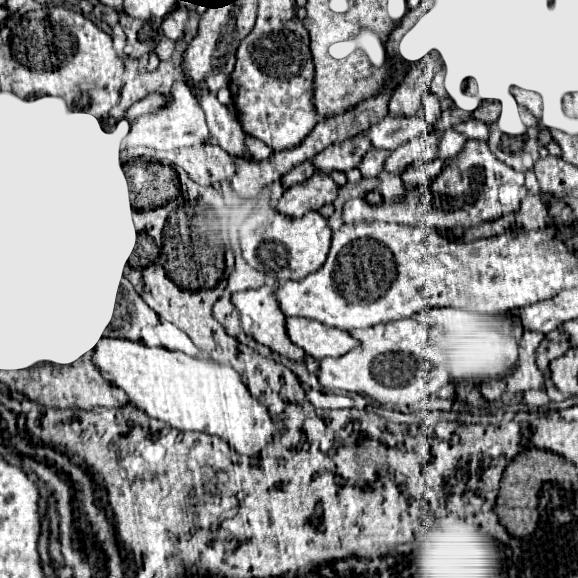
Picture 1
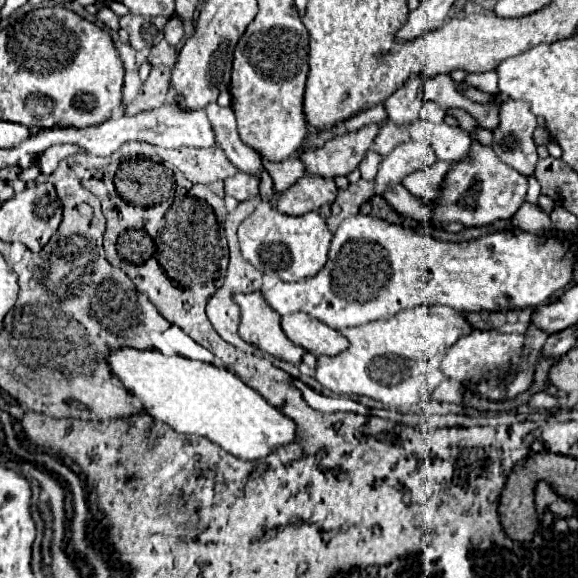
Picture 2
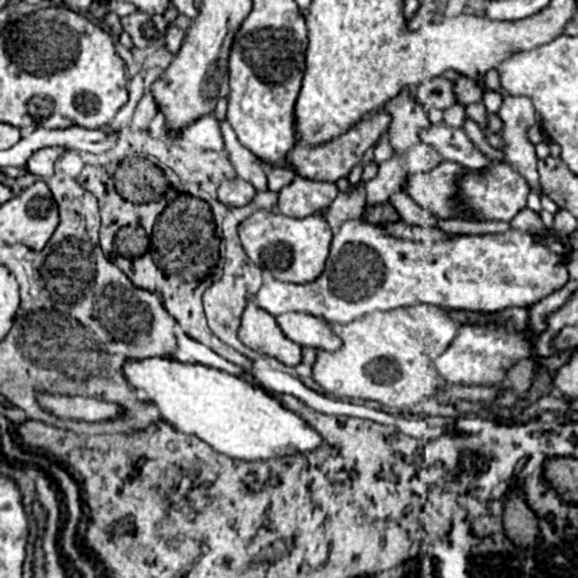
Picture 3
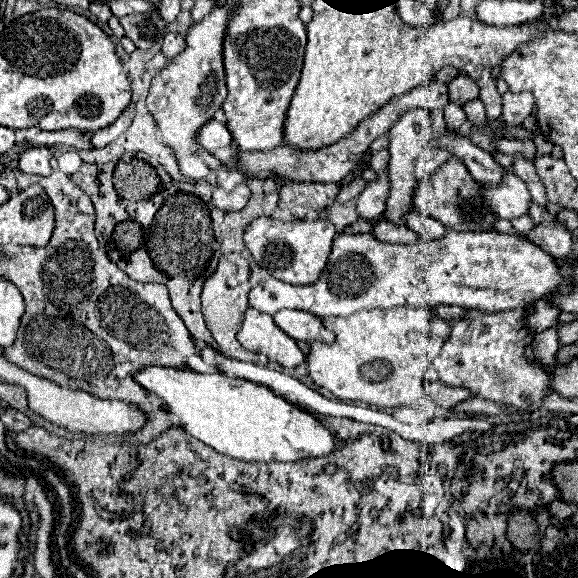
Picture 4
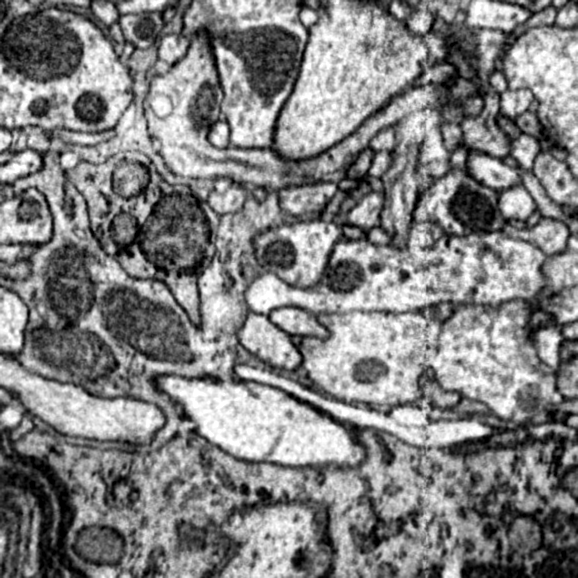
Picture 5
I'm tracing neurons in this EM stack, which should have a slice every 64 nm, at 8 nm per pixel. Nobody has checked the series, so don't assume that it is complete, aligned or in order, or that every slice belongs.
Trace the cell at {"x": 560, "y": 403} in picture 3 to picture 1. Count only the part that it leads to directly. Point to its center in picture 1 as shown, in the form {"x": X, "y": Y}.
{"x": 537, "y": 398}

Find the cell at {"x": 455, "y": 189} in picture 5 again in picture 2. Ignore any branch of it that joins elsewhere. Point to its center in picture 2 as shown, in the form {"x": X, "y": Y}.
{"x": 426, "y": 184}

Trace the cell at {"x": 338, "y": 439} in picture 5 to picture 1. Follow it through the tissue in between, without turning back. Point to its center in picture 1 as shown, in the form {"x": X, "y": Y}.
{"x": 190, "y": 394}

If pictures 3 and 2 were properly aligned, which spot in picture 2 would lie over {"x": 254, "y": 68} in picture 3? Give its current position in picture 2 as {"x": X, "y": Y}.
{"x": 254, "y": 68}

